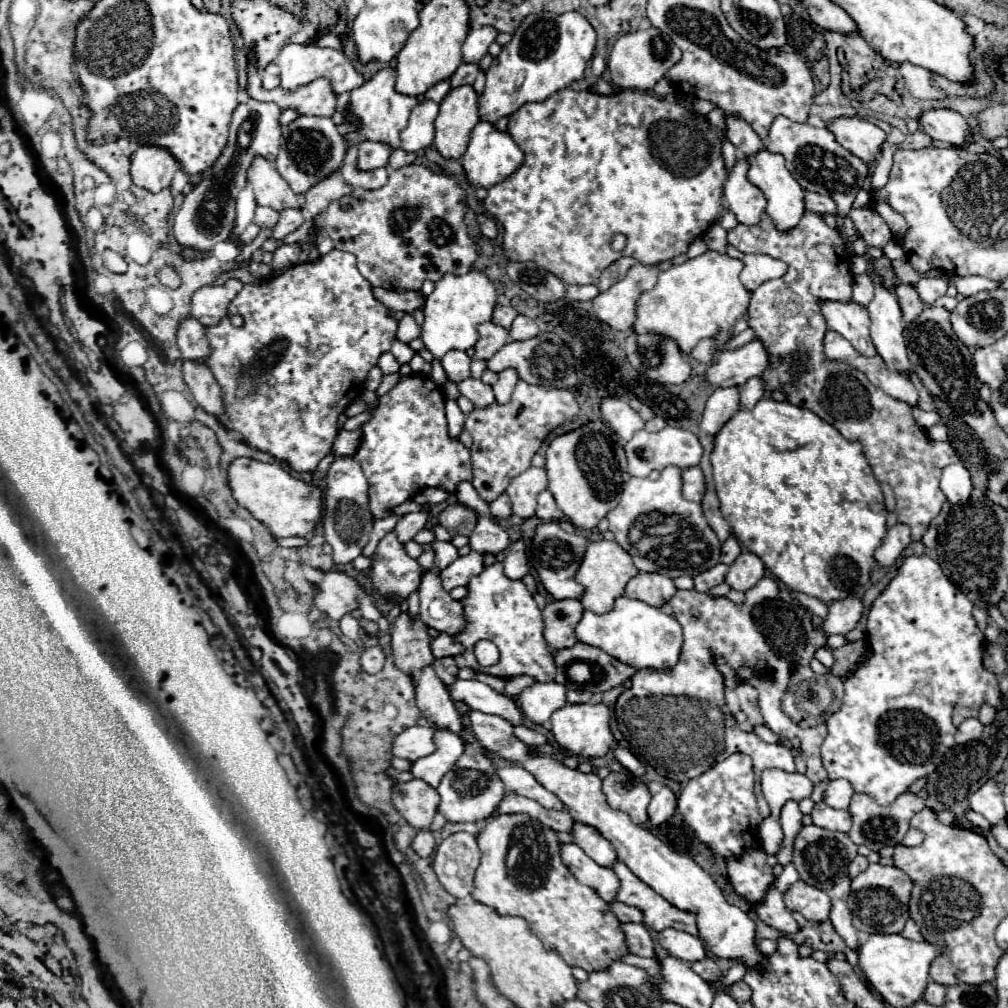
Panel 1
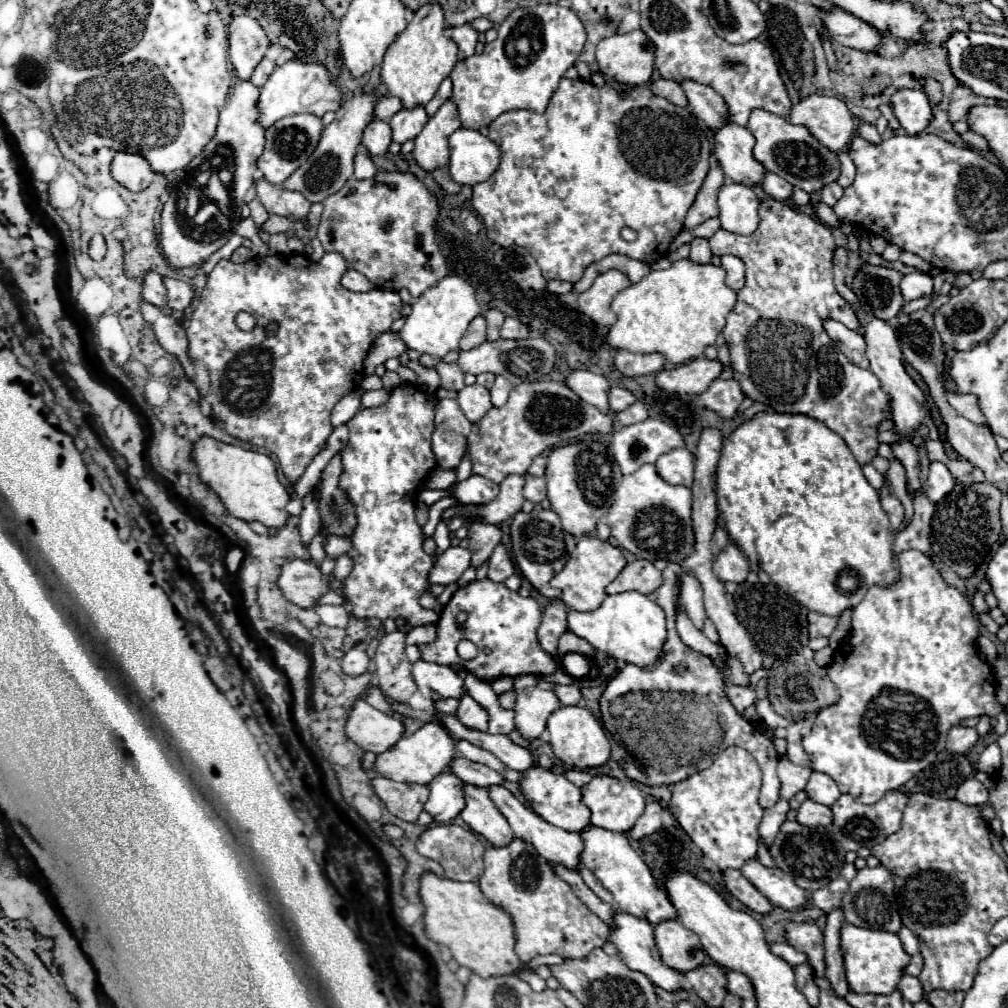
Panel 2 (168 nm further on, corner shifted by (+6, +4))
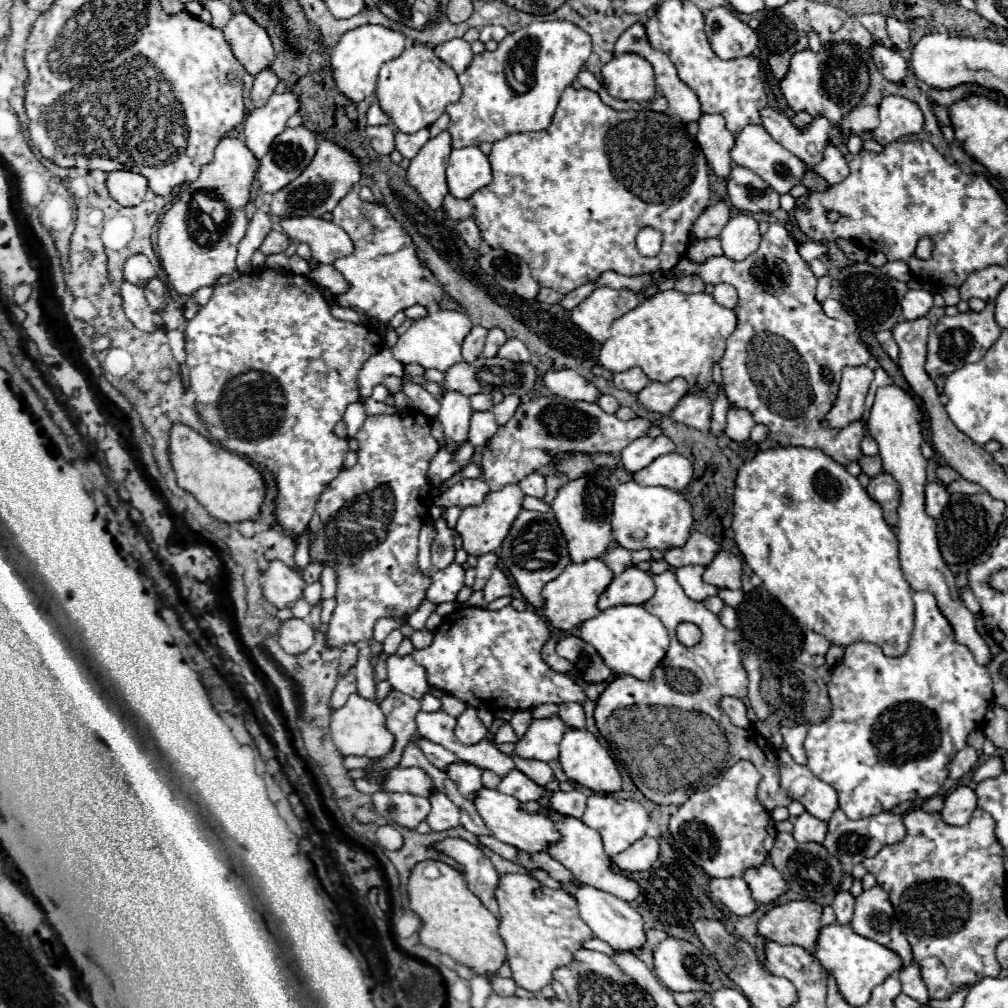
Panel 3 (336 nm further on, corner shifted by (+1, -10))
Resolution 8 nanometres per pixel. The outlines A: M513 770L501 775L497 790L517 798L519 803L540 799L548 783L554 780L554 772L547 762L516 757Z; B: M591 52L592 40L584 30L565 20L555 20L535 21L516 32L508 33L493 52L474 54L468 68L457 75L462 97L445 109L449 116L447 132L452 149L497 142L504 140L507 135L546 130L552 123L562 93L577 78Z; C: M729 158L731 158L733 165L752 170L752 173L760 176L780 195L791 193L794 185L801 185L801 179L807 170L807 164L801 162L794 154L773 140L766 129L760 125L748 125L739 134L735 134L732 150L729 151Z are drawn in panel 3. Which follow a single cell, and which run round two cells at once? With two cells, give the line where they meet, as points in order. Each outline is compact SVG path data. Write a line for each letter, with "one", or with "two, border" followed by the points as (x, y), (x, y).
A: two, border (514, 767), (530, 778), (545, 788)
B: one
C: one

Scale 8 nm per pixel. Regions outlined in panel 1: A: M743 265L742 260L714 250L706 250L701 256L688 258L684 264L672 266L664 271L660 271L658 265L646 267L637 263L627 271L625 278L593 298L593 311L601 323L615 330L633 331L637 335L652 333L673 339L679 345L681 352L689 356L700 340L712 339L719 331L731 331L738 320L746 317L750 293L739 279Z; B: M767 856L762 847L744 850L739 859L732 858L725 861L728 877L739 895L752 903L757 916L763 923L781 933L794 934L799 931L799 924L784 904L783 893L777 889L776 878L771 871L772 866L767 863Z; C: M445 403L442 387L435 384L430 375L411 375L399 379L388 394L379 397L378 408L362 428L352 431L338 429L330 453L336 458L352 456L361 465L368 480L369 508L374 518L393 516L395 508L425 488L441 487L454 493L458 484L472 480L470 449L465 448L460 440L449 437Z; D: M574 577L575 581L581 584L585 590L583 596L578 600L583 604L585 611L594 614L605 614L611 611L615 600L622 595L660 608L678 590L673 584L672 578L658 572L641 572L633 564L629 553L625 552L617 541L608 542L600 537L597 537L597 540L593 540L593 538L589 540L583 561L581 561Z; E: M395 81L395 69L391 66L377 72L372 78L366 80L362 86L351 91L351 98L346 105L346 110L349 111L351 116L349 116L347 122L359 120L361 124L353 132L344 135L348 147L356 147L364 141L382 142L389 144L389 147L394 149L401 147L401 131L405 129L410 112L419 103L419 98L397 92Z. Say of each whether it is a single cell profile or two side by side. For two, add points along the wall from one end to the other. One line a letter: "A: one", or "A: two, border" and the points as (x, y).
A: two, border (660, 271), (654, 286), (645, 291), (636, 300), (632, 330)
B: two, border (775, 883), (767, 889), (759, 902), (752, 903)
C: two, border (360, 429), (360, 441), (357, 444), (356, 450), (351, 455)
D: two, border (639, 570), (624, 586), (623, 594)
E: one

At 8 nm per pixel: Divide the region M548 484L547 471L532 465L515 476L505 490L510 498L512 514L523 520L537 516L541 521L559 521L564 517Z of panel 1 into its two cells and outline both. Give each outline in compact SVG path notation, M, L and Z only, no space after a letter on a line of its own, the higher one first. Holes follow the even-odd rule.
M532 465L519 476L515 476L505 490L510 498L512 514L523 520L536 516L537 497L548 489L548 484L547 471Z
M549 489L539 493L537 502L536 516L541 521L559 521L560 518L564 517Z

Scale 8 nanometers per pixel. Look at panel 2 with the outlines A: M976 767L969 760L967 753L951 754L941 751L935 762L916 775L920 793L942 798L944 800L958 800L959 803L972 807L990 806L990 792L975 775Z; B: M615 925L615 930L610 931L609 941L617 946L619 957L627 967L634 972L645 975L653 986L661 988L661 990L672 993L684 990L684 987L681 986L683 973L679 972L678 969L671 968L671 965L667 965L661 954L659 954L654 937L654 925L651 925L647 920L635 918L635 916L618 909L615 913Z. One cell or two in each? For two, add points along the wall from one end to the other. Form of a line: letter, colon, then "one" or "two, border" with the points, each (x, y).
A: two, border (974, 775), (967, 777), (956, 788), (956, 798)
B: one

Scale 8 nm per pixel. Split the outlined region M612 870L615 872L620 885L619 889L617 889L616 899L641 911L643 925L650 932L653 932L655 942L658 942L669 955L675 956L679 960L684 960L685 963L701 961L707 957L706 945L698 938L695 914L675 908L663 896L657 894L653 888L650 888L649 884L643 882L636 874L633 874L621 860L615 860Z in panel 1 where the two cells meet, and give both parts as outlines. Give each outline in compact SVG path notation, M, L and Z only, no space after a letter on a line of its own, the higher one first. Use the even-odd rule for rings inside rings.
M615 860L612 870L620 885L616 899L638 908L643 915L642 923L650 932L656 934L664 928L675 928L698 936L695 914L675 908L650 888L649 884L633 874L621 860Z
M664 928L654 936L655 942L658 942L669 955L684 960L685 963L701 961L707 957L706 945L703 941L688 932L675 928Z

